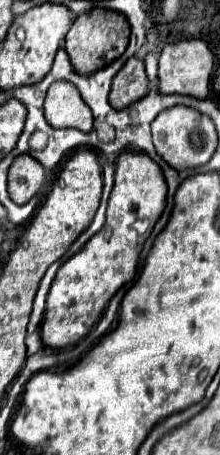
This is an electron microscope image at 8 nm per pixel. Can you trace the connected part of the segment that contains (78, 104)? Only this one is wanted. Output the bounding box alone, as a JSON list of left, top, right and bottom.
[45,81,93,131]

